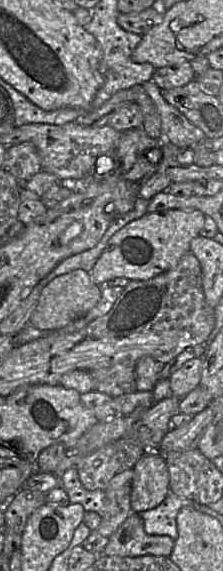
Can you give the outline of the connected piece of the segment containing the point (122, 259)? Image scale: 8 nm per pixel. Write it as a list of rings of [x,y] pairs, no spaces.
[[[169,209],[148,212],[118,230],[90,272],[93,281],[101,286],[107,281],[125,277],[129,280],[147,280],[177,266],[191,241],[199,236],[206,215],[200,210]]]

